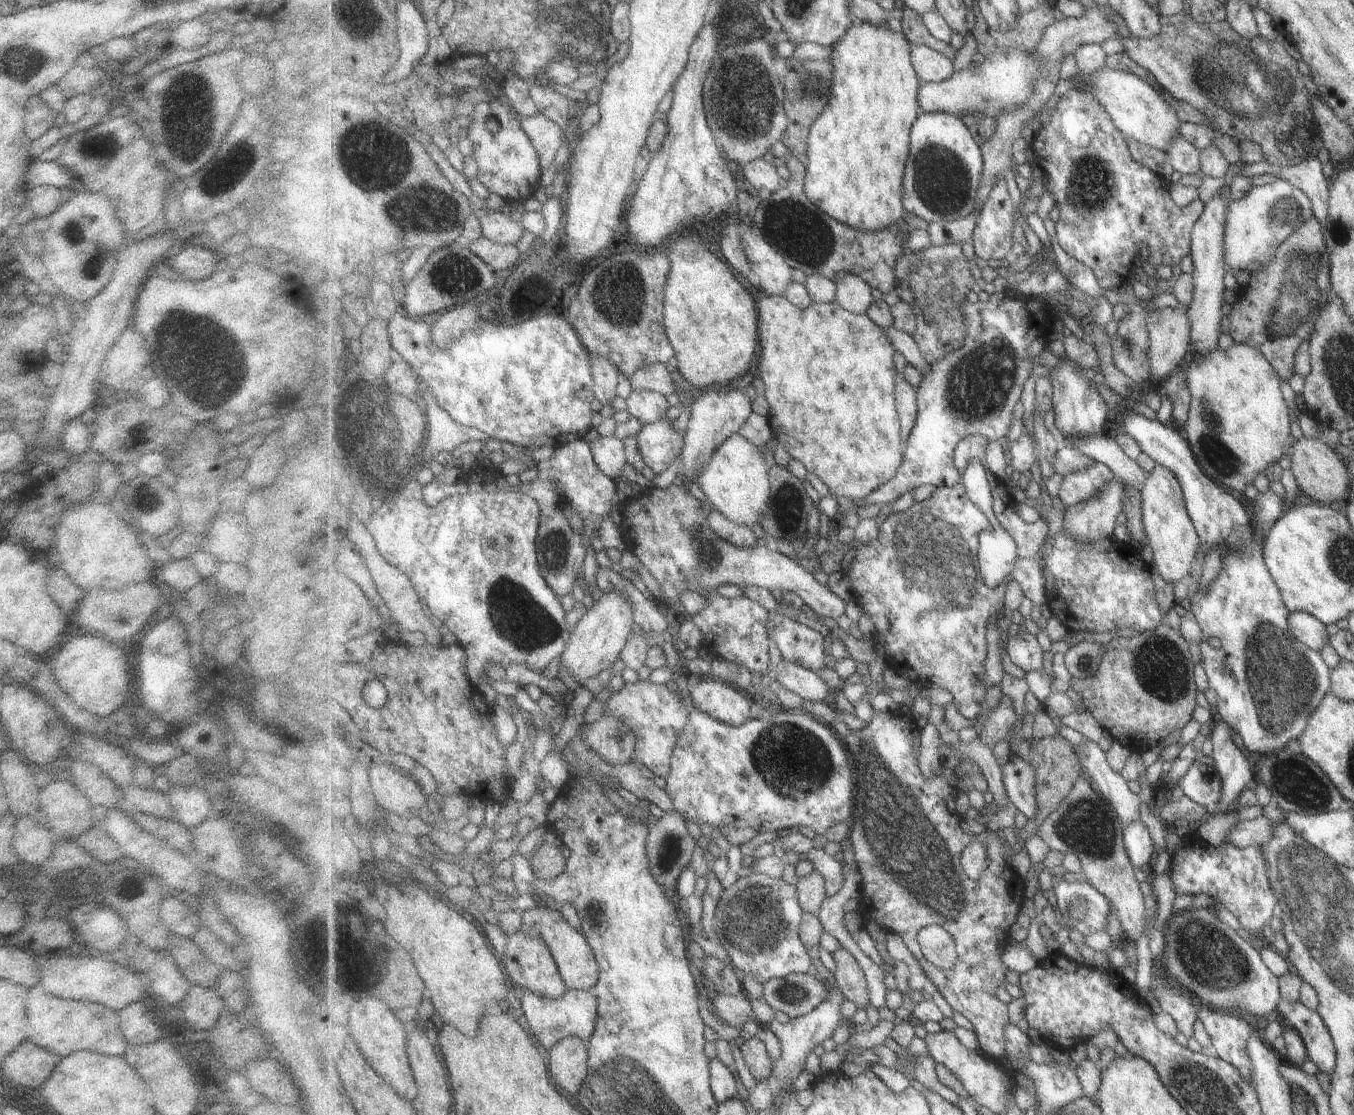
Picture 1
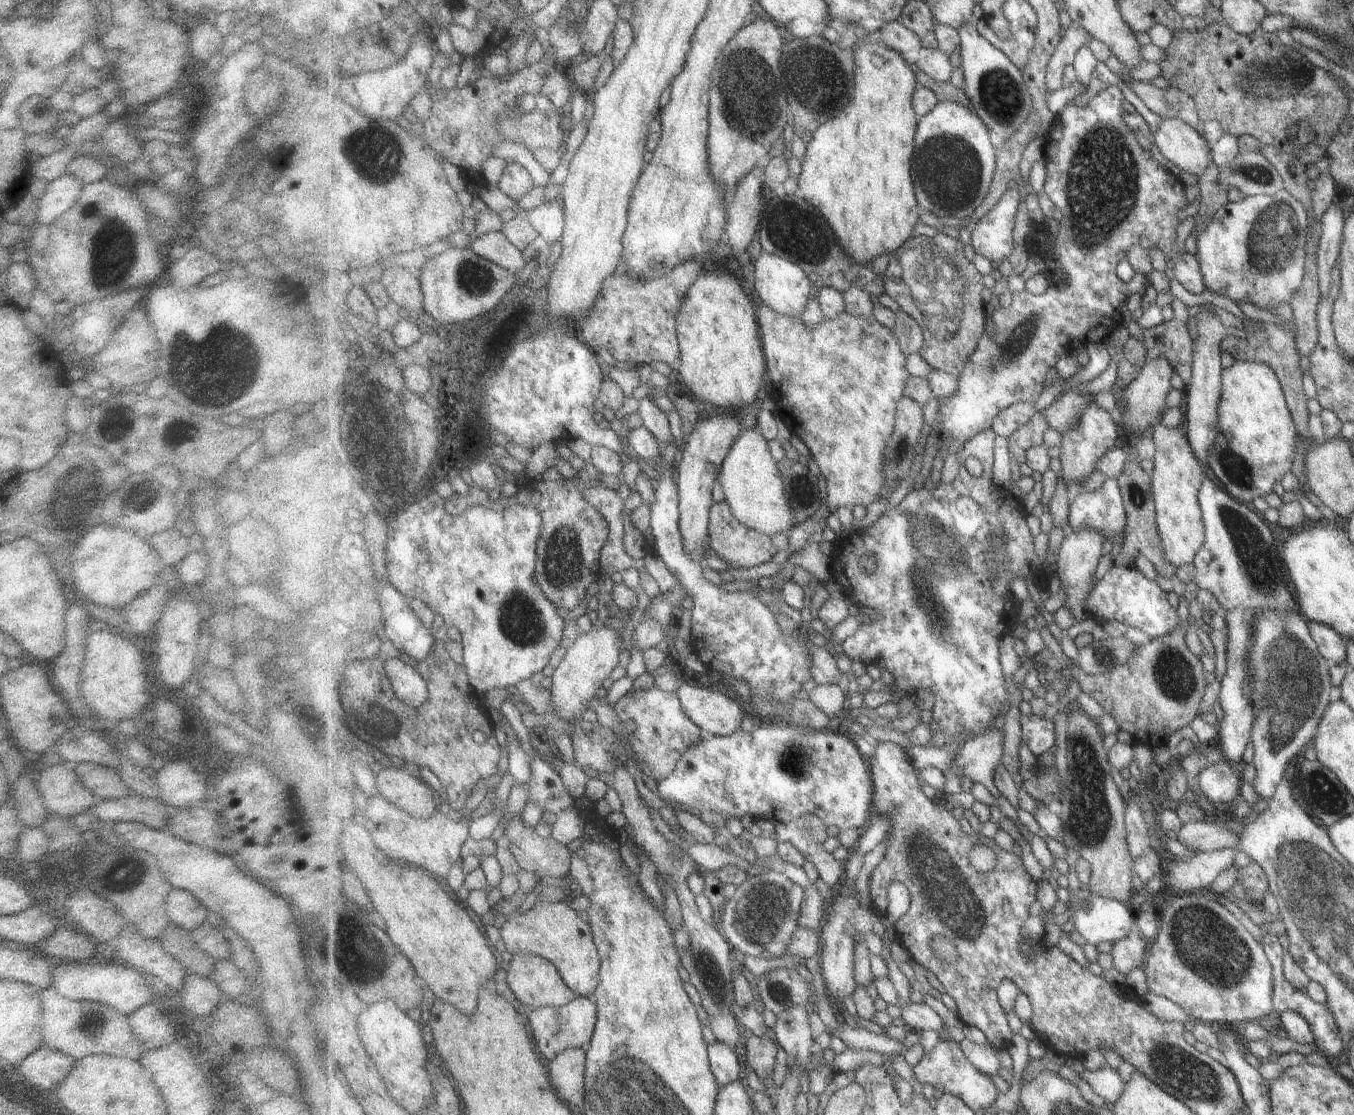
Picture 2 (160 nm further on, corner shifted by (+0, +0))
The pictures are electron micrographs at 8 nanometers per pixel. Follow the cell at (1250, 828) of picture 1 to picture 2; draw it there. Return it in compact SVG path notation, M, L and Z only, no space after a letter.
M1191 821L1182 824L1176 832L1179 842L1198 853L1216 851L1232 845L1238 836L1231 834L1222 822Z

